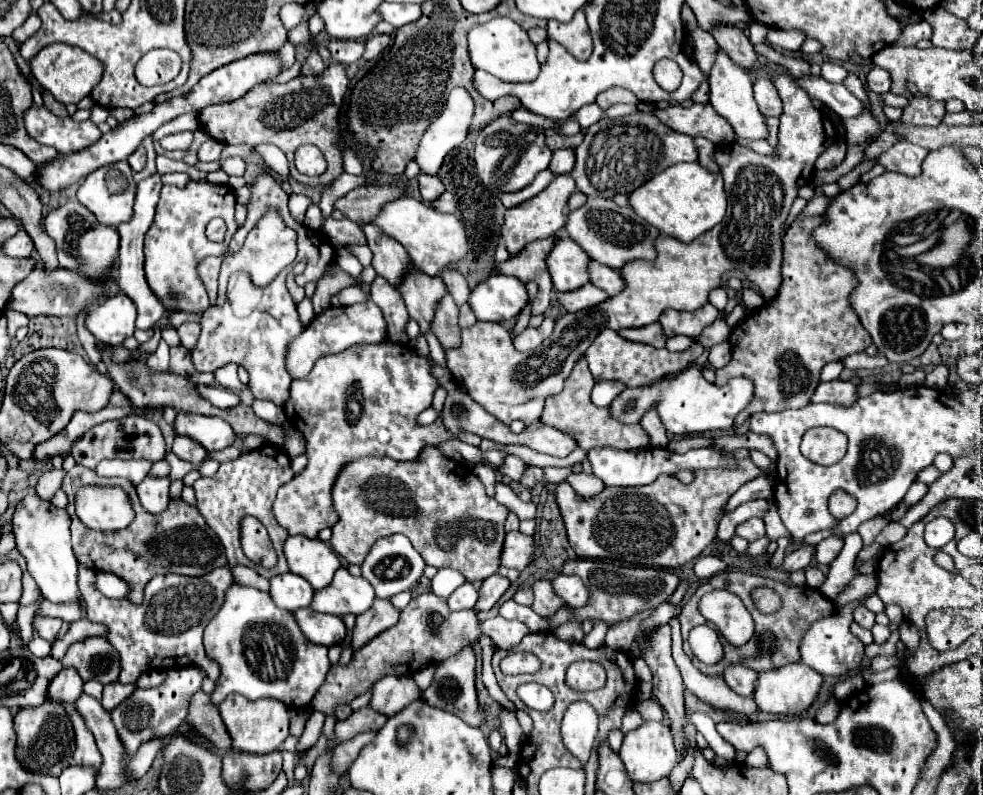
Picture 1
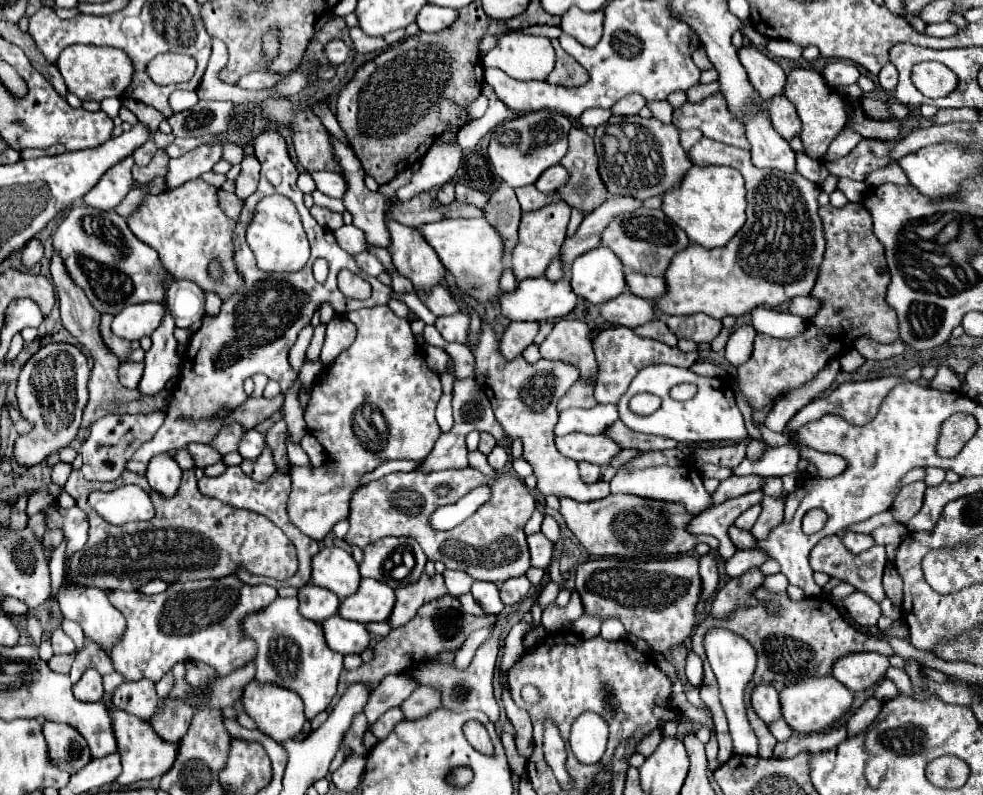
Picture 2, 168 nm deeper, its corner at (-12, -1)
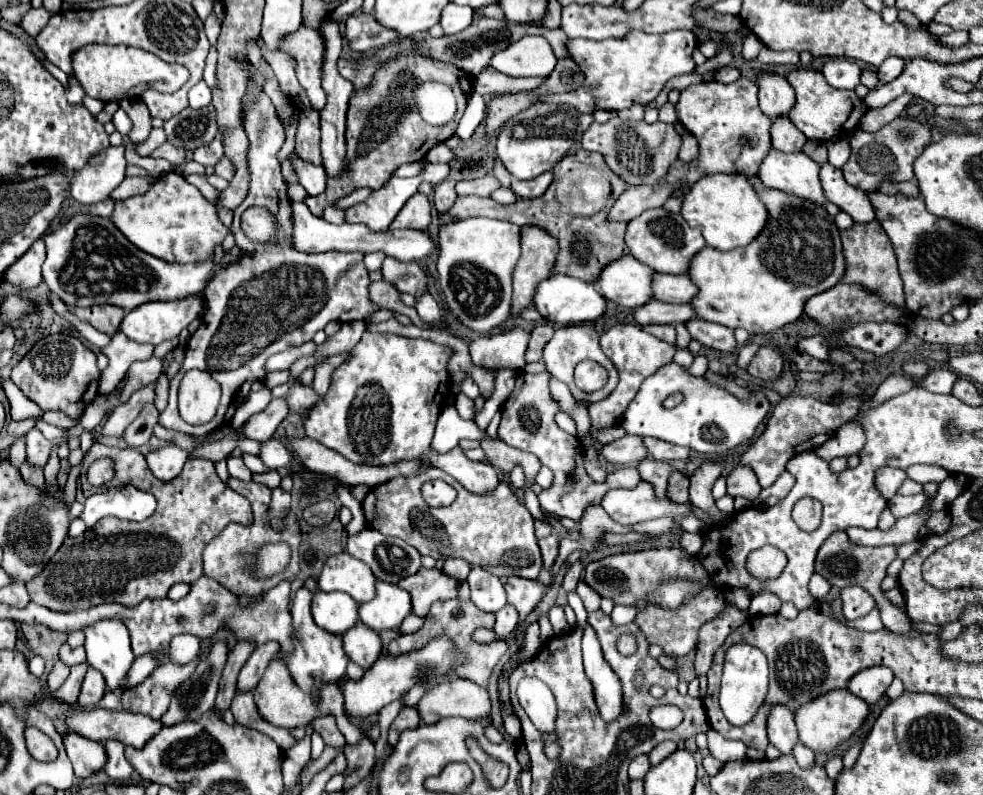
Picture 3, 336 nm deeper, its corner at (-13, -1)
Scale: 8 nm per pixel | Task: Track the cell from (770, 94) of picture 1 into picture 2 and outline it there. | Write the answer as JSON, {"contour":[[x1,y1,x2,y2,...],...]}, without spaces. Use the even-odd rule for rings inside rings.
{"contour":[[776,95,770,99,770,119,774,123,774,129,784,137,790,139,800,133,800,119,792,105,792,101,786,95]]}

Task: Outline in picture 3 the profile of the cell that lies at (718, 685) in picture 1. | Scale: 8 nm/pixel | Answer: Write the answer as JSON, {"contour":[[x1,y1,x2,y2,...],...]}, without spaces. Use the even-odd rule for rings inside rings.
{"contour":[[797,745,795,747,795,761,797,761,797,765,799,767,803,767,803,769,807,769,807,767,811,767,813,765,813,761,815,761,815,753,811,751,811,749,807,749,805,745]]}

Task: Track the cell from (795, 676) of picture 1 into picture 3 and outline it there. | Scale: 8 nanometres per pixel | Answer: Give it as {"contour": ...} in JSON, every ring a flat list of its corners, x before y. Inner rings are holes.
{"contour":[[837,689,835,693,827,693,823,697,811,701,811,705,803,705,803,709,799,709,799,713,795,713,795,723,797,723,799,739,803,745,807,745,815,753,829,755,843,741,847,741,851,735,855,735,861,729,867,715,869,715,869,705,863,699,859,699,857,695,853,695,847,689]]}

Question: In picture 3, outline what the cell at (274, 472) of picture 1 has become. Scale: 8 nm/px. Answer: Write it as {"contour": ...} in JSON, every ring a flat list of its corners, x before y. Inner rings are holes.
{"contour":[[229,479,231,489,235,489,237,493,241,493,245,499,249,499,251,509,253,509,253,523,249,526,243,526,237,523,230,523,226,528,214,538,203,551,203,575,215,579,217,583,221,583,223,587,227,587,231,593,235,595,259,595,271,587,275,587,279,581,287,579,293,581,297,577,299,571,299,559,291,557,291,563,287,565,287,569,283,569,281,573,275,573,271,577,257,577,257,557,255,553,259,553,261,545,267,543,277,543,277,541,285,541,291,549,295,549,295,545,301,543,301,533,299,533,299,523,295,521,293,513,287,515,285,519,285,529,283,531,273,531,267,523,267,513,269,513,269,503,271,503,271,489,267,485,255,483,255,481,239,481,239,479],[245,561,253,561,249,567,245,567]]}

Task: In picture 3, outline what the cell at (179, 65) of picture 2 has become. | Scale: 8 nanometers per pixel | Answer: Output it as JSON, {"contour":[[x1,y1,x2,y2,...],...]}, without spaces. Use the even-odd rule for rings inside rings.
{"contour":[[85,45,73,57,73,71,81,87,89,97,101,101,121,101,125,98,140,97,148,87,161,93,175,93,189,79,187,69,181,65,171,65,153,53,137,47,109,47,109,45]]}

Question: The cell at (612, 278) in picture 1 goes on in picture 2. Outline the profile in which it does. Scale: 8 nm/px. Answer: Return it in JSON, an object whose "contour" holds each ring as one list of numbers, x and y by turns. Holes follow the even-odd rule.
{"contour":[[626,273,626,285,628,291,644,297,644,299,654,299,658,295,662,295,666,291,666,285,662,281,662,277,654,277,654,275,642,275,642,273]]}

